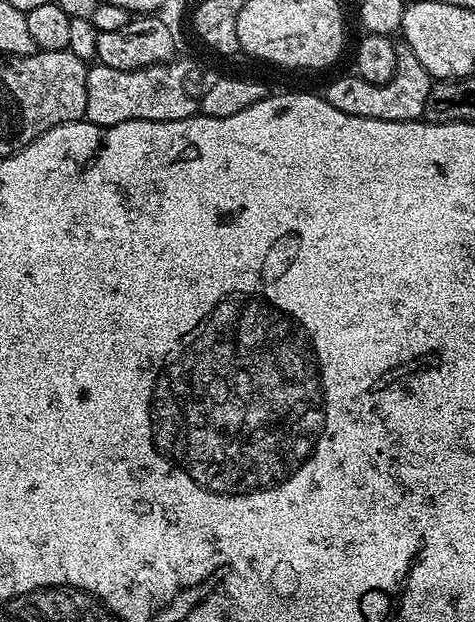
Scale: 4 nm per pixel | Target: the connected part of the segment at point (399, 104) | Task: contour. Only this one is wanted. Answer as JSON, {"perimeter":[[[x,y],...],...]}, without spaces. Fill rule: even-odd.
{"perimeter":[[[404,41],[395,42],[396,77],[384,85],[372,85],[372,81],[364,81],[357,73],[342,75],[334,79],[324,90],[324,98],[332,109],[340,109],[340,113],[348,113],[352,117],[368,117],[376,121],[412,121],[421,120],[424,116],[424,101],[428,101],[428,93],[432,82],[431,75],[420,65],[416,53]]]}

